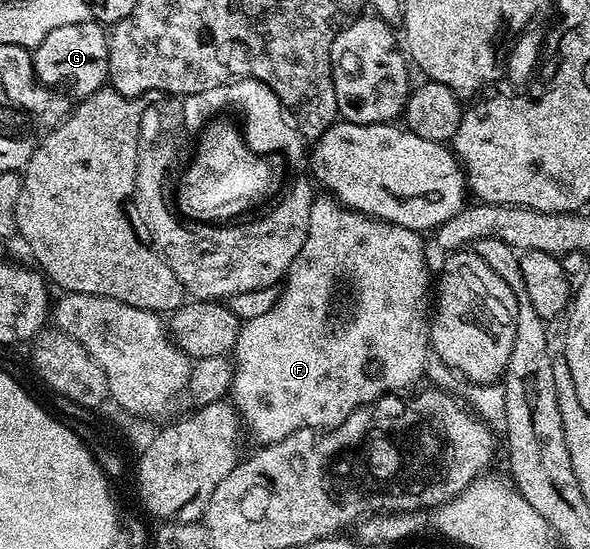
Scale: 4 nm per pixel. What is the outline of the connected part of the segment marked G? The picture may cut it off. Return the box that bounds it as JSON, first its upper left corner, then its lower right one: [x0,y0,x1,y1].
[32,19,109,98]

